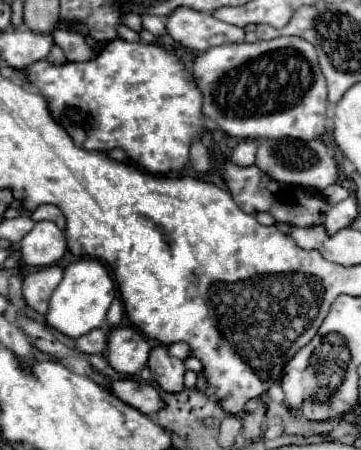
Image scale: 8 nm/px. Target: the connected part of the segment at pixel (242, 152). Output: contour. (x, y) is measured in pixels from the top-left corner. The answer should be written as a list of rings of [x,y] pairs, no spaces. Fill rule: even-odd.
[[[252,140],[240,142],[240,144],[232,150],[230,160],[232,160],[236,166],[240,166],[240,168],[254,166],[254,160],[256,160],[256,142],[252,142]]]

